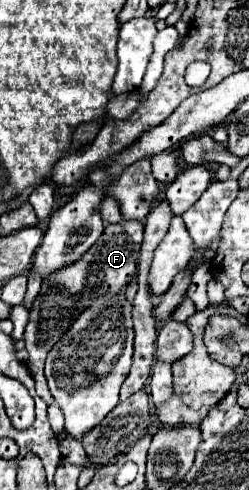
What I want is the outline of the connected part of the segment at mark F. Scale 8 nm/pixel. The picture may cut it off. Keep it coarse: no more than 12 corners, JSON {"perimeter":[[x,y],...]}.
{"perimeter":[[141,221],[107,225],[77,263],[43,279],[25,327],[37,395],[45,355],[91,299],[137,273]]}

